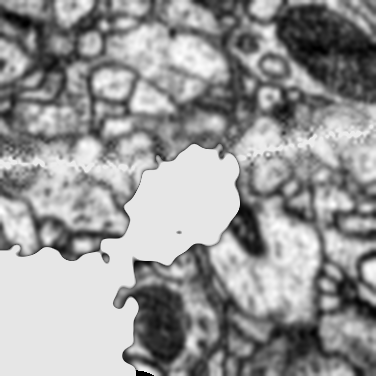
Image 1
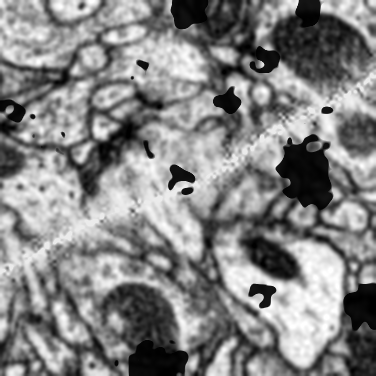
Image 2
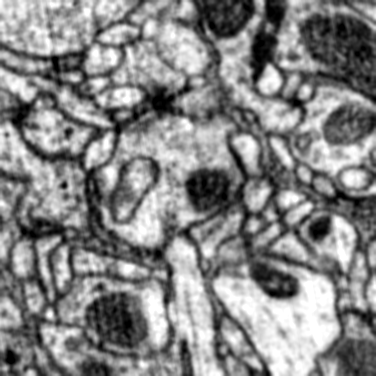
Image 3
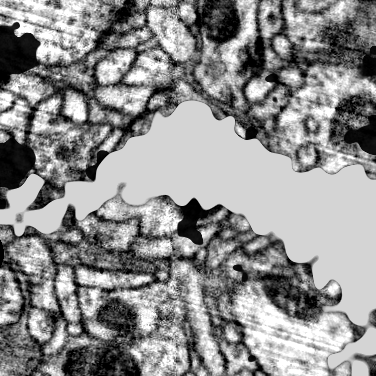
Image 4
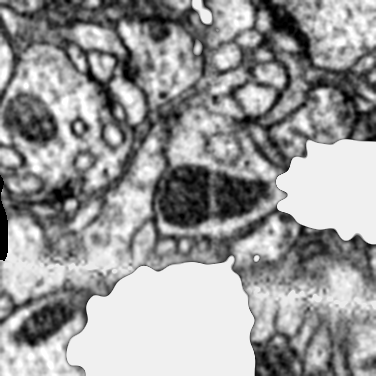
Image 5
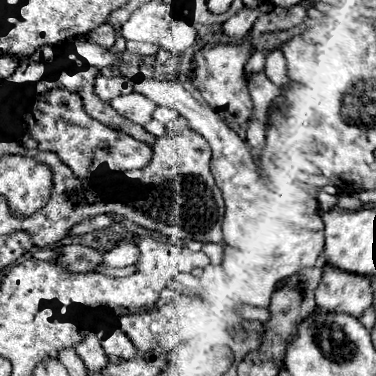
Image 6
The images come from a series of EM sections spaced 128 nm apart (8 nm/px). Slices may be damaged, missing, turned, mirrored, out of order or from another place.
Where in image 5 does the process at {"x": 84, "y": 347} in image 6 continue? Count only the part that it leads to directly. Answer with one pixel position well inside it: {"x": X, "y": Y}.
{"x": 289, "y": 317}

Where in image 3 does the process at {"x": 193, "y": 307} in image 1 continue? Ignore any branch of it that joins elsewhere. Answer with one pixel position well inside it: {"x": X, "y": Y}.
{"x": 133, "y": 318}

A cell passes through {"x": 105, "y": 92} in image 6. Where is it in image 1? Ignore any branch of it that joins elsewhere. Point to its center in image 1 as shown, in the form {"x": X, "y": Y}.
{"x": 90, "y": 43}

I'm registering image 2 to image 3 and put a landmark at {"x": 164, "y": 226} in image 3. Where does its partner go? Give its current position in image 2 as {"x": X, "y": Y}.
{"x": 169, "y": 218}

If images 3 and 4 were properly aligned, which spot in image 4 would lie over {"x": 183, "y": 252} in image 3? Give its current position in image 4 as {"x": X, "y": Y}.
{"x": 179, "y": 252}

